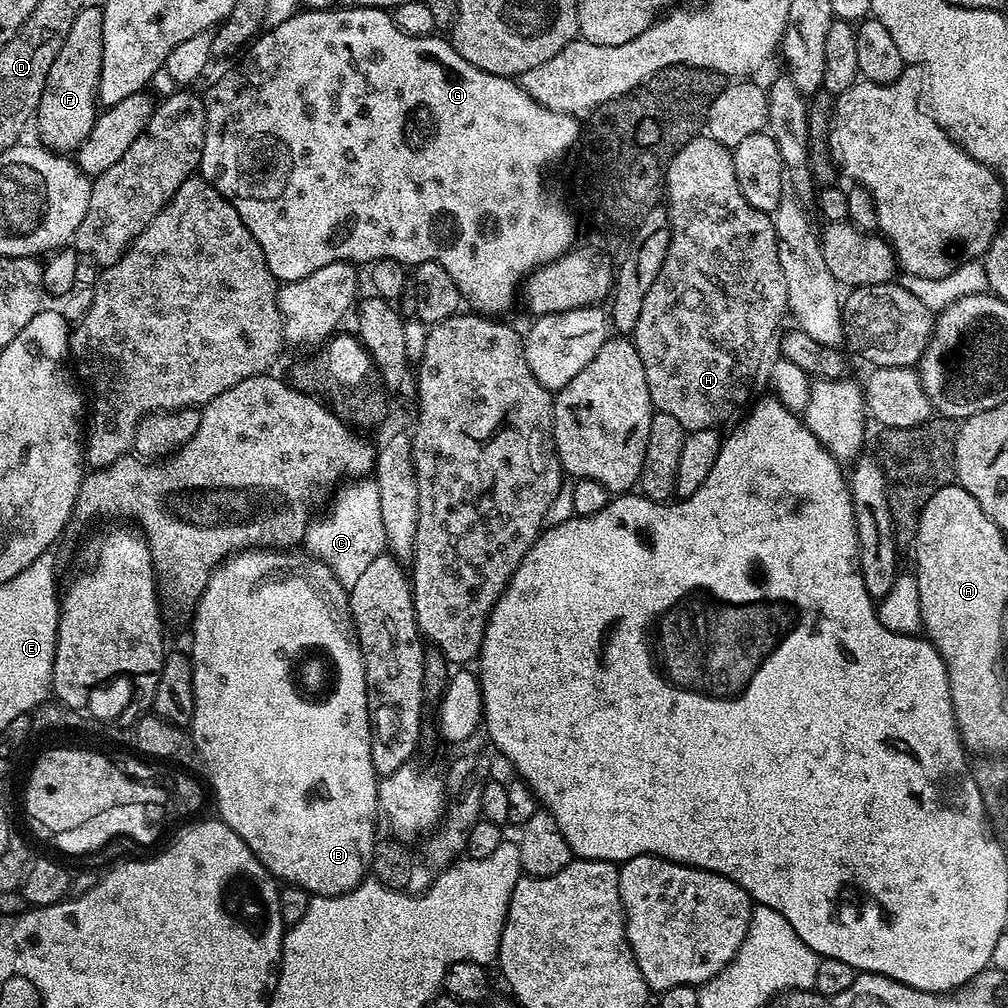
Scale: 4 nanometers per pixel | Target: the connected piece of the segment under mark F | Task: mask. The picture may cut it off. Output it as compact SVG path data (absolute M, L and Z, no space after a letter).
M86 6L78 18L74 18L74 26L70 26L70 34L66 34L66 42L62 42L58 58L54 58L54 66L50 66L42 98L36 107L34 128L40 131L39 143L60 154L68 154L79 148L90 134L98 115L96 91L102 70L103 17L103 7Z

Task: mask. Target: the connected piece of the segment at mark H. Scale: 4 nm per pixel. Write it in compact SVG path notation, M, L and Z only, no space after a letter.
M698 135L668 168L671 177L666 182L666 207L672 241L662 270L642 301L634 343L638 358L642 358L642 370L646 370L653 409L674 414L689 433L716 428L735 408L749 403L752 379L772 335L773 340L777 335L780 319L788 312L788 291L782 262L778 262L772 216L746 202L734 174L731 151L712 136Z

